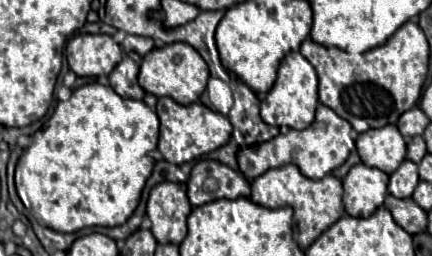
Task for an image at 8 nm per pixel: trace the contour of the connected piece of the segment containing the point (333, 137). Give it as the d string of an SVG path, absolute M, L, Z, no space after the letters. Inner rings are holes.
M319 105L317 113L315 113L315 121L307 129L303 129L303 131L289 129L287 133L279 133L277 137L273 137L269 141L239 147L237 163L239 163L241 175L249 181L263 175L269 169L283 167L283 165L289 165L289 163L297 165L299 171L305 177L321 179L321 177L329 175L333 169L337 169L345 163L345 159L351 153L351 147L353 147L353 127L351 127L351 123L341 119L327 105Z

